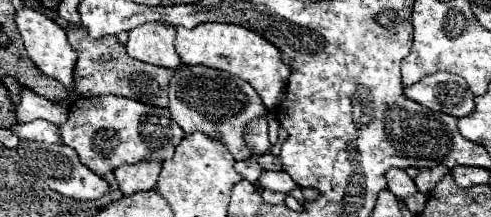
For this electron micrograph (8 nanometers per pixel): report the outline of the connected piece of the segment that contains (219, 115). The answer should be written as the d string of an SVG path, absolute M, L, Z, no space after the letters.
M181 65L175 69L175 77L169 83L169 111L171 119L181 125L185 135L193 135L199 131L211 139L225 143L227 149L233 153L235 161L245 161L253 157L253 151L245 143L245 125L251 119L267 115L267 107L249 83L225 71L201 65Z

